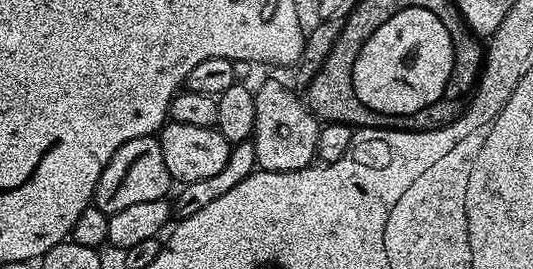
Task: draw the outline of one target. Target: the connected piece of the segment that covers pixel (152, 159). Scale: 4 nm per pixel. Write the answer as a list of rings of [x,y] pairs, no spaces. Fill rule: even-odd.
[[[155,135],[133,137],[133,141],[125,141],[113,157],[109,157],[109,165],[101,173],[95,190],[94,206],[100,207],[107,215],[126,209],[129,205],[138,205],[140,201],[157,201],[164,198],[167,190],[173,186],[169,169],[165,169],[165,157],[161,157],[161,145]]]

